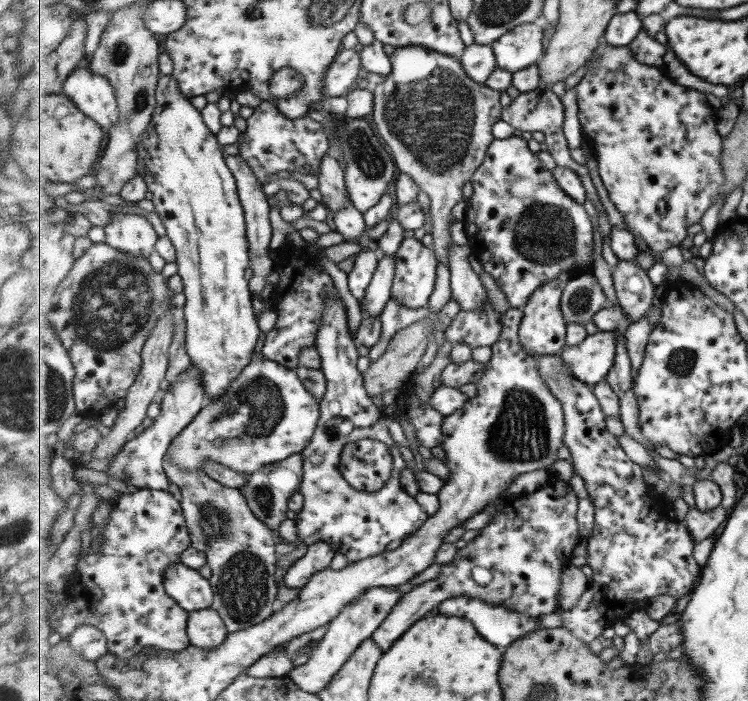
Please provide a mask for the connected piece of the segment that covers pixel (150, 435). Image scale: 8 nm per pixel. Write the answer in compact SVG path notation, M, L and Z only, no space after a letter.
M195 364L191 365L173 384L163 385L162 395L160 395L160 415L153 420L153 423L145 429L141 434L131 438L130 442L124 449L114 457L110 462L107 474L117 480L124 481L127 485L131 484L139 489L151 490L169 490L170 478L164 469L164 458L170 448L173 440L185 428L188 427L195 417L204 409L207 401L205 385L202 382L202 374L204 372Z

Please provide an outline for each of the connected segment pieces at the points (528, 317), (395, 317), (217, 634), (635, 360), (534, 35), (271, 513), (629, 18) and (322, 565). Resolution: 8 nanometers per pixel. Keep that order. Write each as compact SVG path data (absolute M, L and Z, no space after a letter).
M595 260L584 267L577 267L572 271L560 274L551 282L543 283L543 286L533 294L529 302L523 307L524 317L520 324L520 343L526 351L529 351L529 354L557 355L565 348L569 323L565 320L564 311L561 310L563 294L571 279L592 272L593 262Z
M391 298L389 304L380 314L382 320L382 337L381 340L369 351L372 362L379 360L384 352L388 349L389 343L398 330L403 330L411 326L414 322L425 318L431 314L429 306L421 308L409 308L399 303L397 299Z
M212 607L190 613L188 636L191 645L201 649L217 649L227 641L229 634L224 619Z
M647 312L644 317L629 325L626 332L623 332L623 336L626 338L628 355L632 360L634 378L639 374L653 329L654 325L649 322L649 313Z
M542 23L516 26L492 44L498 66L514 73L531 64L537 65L537 60L543 56L543 52L546 52L545 38L545 28Z
M302 453L294 454L293 458L287 458L273 464L263 466L261 470L249 475L249 482L246 484L244 495L252 511L267 523L275 532L281 526L281 522L287 520L289 499L300 490L304 477L304 458Z
M635 11L617 13L609 23L603 41L616 47L624 47L631 44L644 28L644 19Z
M315 542L306 547L305 554L297 559L282 577L288 588L301 589L317 571L326 569L335 552L326 542Z

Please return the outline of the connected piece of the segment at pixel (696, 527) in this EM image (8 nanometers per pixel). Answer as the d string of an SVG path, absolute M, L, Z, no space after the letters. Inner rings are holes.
M721 505L710 511L691 508L685 516L685 521L697 543L709 538L713 532L721 530L730 513L730 509L723 508Z

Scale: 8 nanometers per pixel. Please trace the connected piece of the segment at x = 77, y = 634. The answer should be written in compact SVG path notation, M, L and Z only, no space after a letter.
M91 625L77 628L68 642L77 655L86 661L100 661L109 652L107 636L99 628Z

